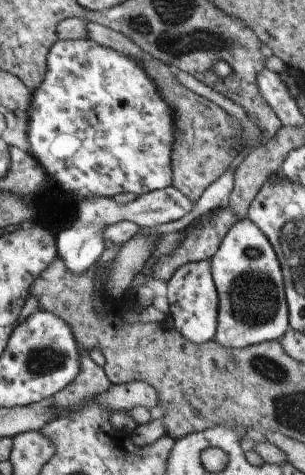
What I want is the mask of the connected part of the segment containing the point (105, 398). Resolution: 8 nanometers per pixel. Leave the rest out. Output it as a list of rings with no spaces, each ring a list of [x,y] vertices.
[[[133,380],[124,384],[111,384],[96,397],[96,401],[103,408],[112,411],[127,411],[131,406],[138,405],[150,410],[153,406],[158,405],[158,393],[146,381]]]

